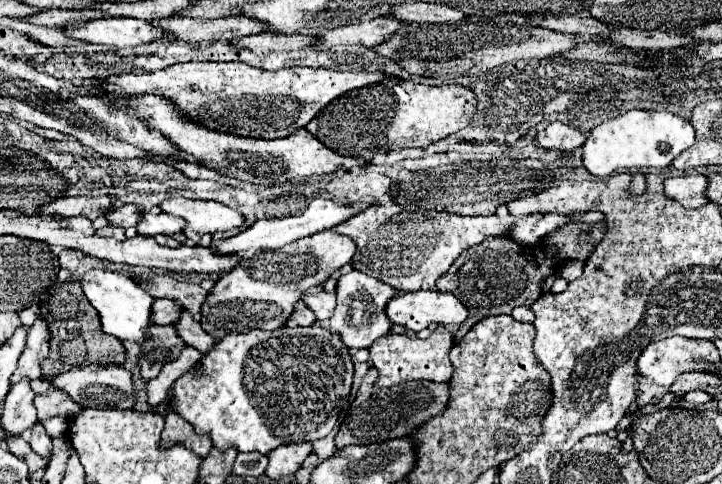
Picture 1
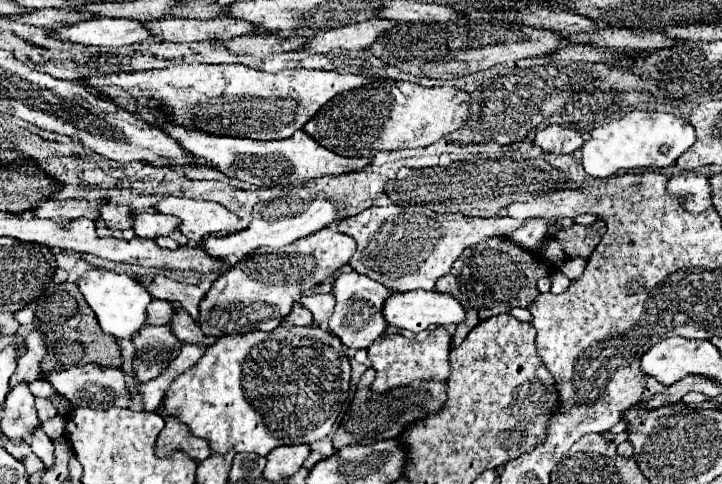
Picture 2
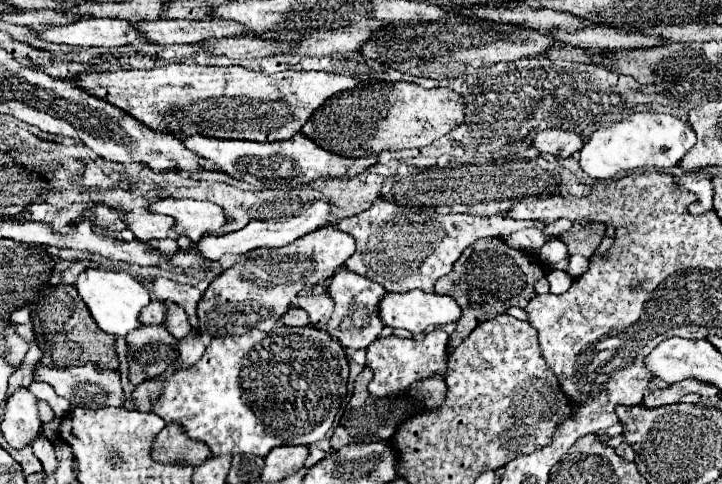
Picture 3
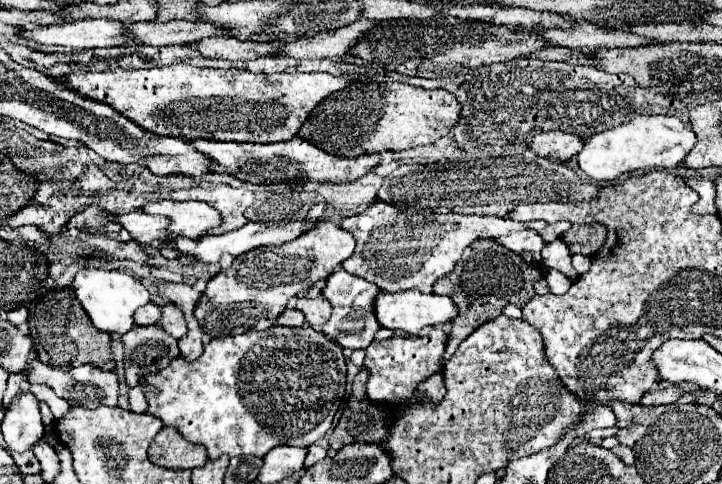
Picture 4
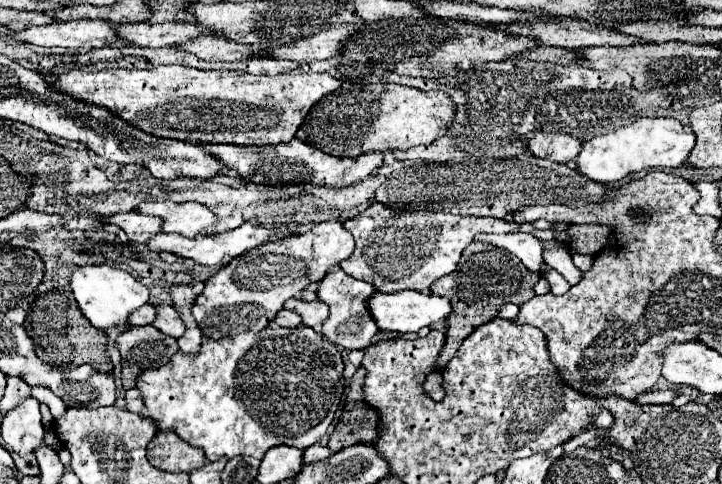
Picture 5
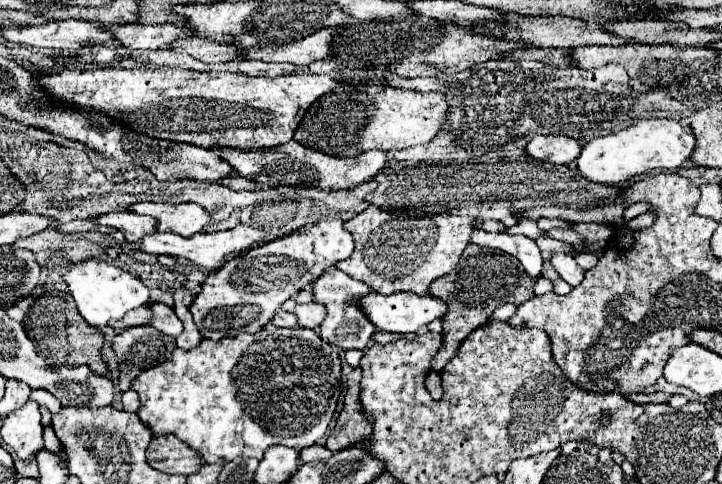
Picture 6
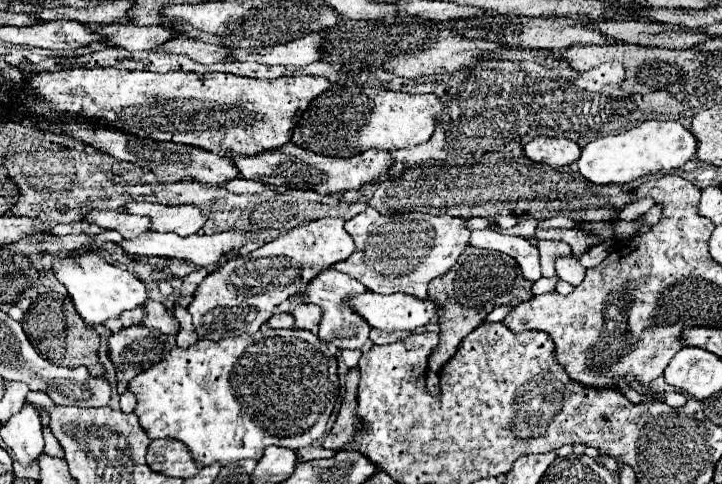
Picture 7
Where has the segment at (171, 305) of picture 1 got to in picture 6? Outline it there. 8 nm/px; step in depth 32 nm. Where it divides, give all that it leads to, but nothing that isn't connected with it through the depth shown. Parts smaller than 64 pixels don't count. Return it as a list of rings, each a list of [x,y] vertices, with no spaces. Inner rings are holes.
[[[142,306],[142,308],[136,308],[136,310],[130,310],[124,314],[122,320],[112,320],[108,326],[114,328],[114,332],[120,332],[124,328],[130,328],[130,326],[142,326],[150,320],[150,308],[148,306]]]

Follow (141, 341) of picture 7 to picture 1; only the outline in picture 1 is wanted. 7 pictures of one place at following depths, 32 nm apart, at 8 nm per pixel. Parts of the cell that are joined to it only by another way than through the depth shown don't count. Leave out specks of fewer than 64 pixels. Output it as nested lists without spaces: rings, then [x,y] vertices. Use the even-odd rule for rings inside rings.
[[[152,326],[146,330],[146,340],[140,344],[142,356],[138,358],[140,376],[144,382],[158,376],[164,364],[178,358],[184,340],[176,334],[174,326]]]

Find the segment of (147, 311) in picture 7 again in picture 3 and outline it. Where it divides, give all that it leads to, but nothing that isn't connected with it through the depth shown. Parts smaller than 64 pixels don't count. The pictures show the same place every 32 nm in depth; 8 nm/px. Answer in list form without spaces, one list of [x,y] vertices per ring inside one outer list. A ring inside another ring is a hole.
[[[166,302],[166,306],[168,306],[168,310],[166,310],[166,316],[168,318],[164,320],[164,326],[168,328],[168,332],[172,332],[172,336],[176,340],[188,336],[190,334],[190,324],[188,324],[186,312],[180,306],[172,304],[172,302]]]

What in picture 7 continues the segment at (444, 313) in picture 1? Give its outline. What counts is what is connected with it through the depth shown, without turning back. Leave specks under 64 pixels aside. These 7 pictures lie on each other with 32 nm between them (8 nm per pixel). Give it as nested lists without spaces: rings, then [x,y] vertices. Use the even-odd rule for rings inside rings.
[[[364,292],[348,300],[348,308],[378,330],[416,330],[438,316],[438,308],[430,300],[414,300],[406,294],[374,294]]]

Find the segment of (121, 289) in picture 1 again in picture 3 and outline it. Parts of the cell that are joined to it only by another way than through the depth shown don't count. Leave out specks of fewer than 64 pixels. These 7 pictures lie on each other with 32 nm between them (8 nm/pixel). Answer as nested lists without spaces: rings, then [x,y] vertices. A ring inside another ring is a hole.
[[[84,270],[76,278],[76,290],[86,308],[90,310],[90,316],[96,322],[96,326],[114,336],[126,336],[134,328],[138,328],[140,326],[138,314],[150,302],[148,290],[126,272]]]

